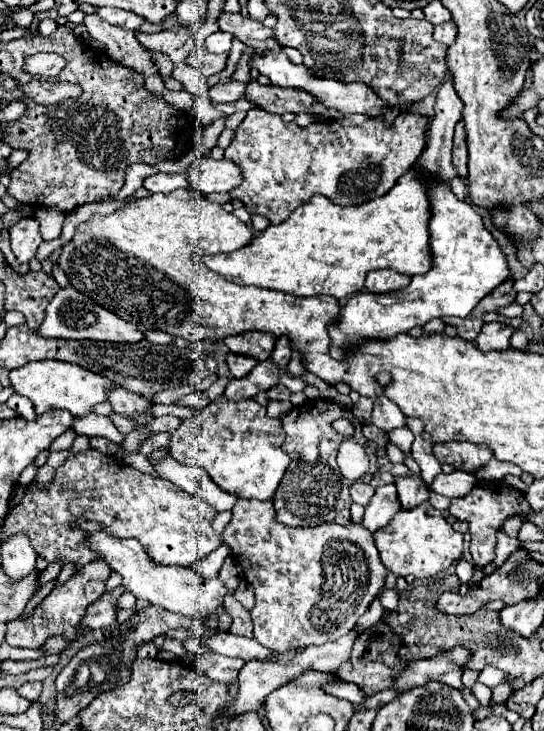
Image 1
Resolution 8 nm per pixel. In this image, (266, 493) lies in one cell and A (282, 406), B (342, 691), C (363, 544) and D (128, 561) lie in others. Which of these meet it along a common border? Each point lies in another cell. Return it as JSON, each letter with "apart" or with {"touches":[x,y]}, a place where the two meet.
{"A":{"touches":[271,416]},"B":"apart","C":{"touches":[254,498]},"D":"apart"}

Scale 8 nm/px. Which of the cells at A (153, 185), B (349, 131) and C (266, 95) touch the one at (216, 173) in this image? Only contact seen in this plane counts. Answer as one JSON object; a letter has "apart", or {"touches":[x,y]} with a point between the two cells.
{"A":{"touches":[188,179]},"B":{"touches":[240,169]},"C":"apart"}

